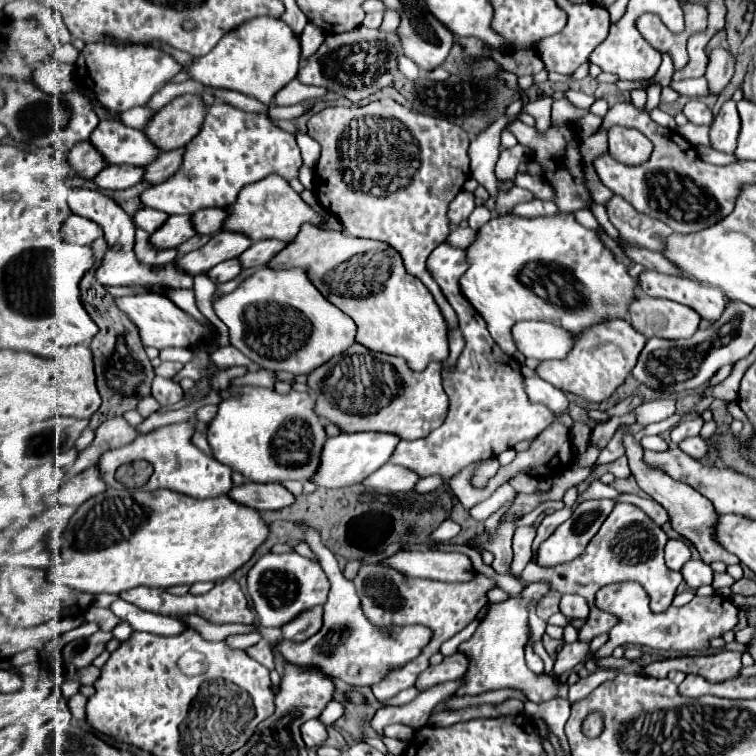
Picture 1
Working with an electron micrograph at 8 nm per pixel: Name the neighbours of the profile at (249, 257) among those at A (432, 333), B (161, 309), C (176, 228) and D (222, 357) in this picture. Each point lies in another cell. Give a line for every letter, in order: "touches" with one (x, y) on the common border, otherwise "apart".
A: touches (275, 254)
B: apart
C: apart
D: apart

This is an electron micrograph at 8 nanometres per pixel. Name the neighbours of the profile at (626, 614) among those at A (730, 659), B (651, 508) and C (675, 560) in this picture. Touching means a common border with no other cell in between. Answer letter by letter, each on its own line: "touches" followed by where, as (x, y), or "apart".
A: touches (685, 653)
B: apart
C: apart

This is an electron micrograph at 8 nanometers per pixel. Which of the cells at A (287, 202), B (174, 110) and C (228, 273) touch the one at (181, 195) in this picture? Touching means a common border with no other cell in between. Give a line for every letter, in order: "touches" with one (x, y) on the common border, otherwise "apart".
A: touches (256, 182)
B: touches (199, 128)
C: apart

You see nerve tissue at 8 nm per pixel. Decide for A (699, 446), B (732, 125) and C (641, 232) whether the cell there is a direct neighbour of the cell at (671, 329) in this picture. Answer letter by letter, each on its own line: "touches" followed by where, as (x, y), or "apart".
A: apart
B: apart
C: apart

